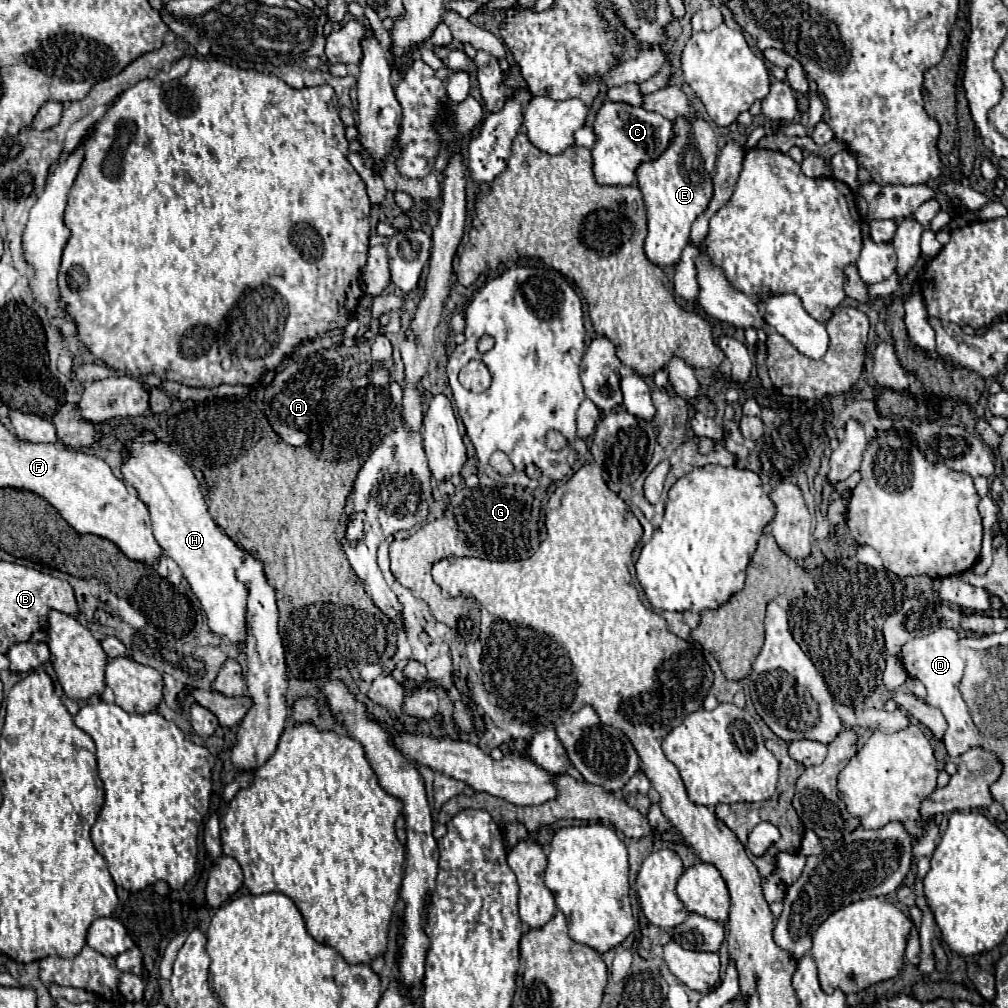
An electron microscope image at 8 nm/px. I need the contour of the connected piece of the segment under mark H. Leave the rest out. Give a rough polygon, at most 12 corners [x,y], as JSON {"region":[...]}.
{"region":[[153,431],[123,481],[201,601],[209,631],[243,643],[247,551],[215,525],[193,469]]}

